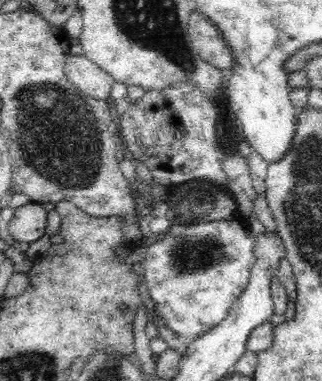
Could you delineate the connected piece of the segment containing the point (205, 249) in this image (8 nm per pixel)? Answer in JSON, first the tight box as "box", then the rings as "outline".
{"box":[142,219,255,343],"outline":[[[232,219],[171,226],[168,231],[147,247],[142,264],[157,318],[189,343],[220,324],[246,289],[255,262],[253,240],[244,222]]]}

